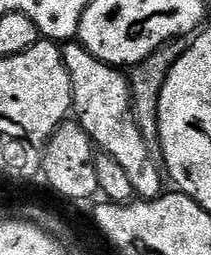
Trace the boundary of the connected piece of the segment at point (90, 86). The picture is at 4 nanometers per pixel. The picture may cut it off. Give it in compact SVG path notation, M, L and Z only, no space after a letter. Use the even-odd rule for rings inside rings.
M70 40L64 43L61 55L67 68L67 76L71 78L72 113L75 115L75 121L84 128L89 139L93 141L94 147L100 153L109 154L111 160L116 160L119 163L119 168L123 168L123 172L127 172L127 176L131 179L133 193L138 199L161 197L163 193L163 187L161 187L163 171L155 168L155 164L151 164L151 156L147 156L147 144L143 144L143 136L133 119L133 96L129 93L130 79L126 75L124 78L121 75L124 73L118 67L107 64L91 52L87 52L87 48L81 45L80 41Z

